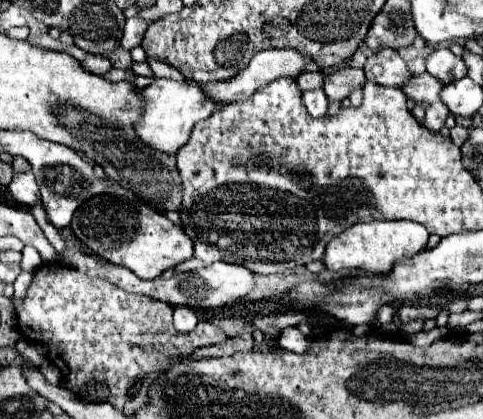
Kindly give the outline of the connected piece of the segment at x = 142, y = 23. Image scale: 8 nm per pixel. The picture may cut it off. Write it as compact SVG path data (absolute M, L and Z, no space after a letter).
M140 16L136 18L128 18L126 20L126 26L124 26L124 36L122 36L122 48L126 50L132 50L134 46L140 46L140 40L144 38L144 32L148 30L150 22L148 20L142 20Z

